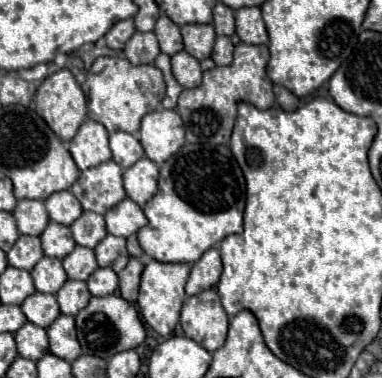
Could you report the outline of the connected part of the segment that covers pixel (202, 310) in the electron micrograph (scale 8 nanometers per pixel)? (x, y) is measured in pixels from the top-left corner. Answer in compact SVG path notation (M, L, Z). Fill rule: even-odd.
M206 289L188 301L182 307L180 325L184 335L200 343L206 351L216 351L224 345L228 333L228 315L222 309L216 289Z

